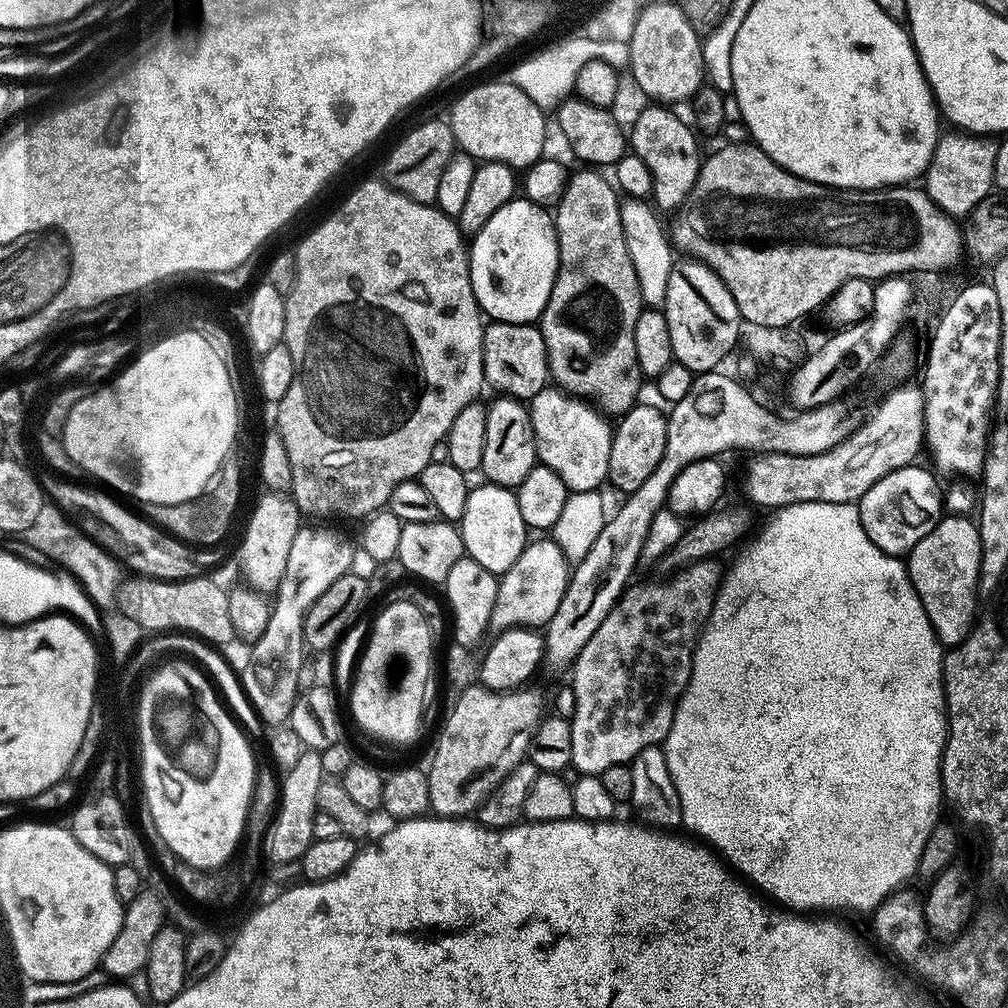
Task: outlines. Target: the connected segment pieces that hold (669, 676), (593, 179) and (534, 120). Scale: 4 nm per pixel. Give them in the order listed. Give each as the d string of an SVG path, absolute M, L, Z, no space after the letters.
M716 558L697 560L691 567L681 569L665 584L628 586L620 599L606 614L598 630L594 631L571 665L570 685L576 699L576 710L570 717L571 767L585 776L599 776L610 766L631 765L632 759L647 748L663 745L674 722L676 701L686 690L692 673L692 659L696 641L700 639L708 616L722 583L721 561Z
M584 170L588 172L573 171L568 177L568 185L562 194L562 198L554 209L554 219L556 221L556 237L558 238L558 270L556 271L556 281L552 287L552 293L548 299L548 305L544 307L544 312L540 315L538 327L540 333L544 335L544 341L548 347L548 366L550 376L561 389L570 394L575 394L581 398L593 398L601 409L606 408L615 414L623 414L638 403L636 396L640 392L640 367L638 358L634 350L634 328L638 326L638 318L642 311L642 301L640 299L640 287L638 286L638 274L634 274L634 262L630 262L630 250L626 250L626 234L622 234L622 214L620 213L621 197L618 189L611 179L603 176L600 170Z
M510 80L472 87L455 102L448 121L457 147L477 161L502 161L514 169L526 170L542 158L547 115Z

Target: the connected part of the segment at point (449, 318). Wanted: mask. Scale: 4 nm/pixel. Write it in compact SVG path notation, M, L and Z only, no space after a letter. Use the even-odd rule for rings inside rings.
M387 179L364 180L300 245L294 248L297 274L293 288L286 293L286 324L284 345L294 358L296 377L290 382L290 390L275 405L275 420L290 458L290 478L292 500L308 516L345 516L352 520L355 516L368 518L387 505L390 494L407 480L415 480L427 464L437 455L436 447L445 443L454 418L466 410L466 406L481 399L480 391L485 391L484 379L484 338L486 317L480 310L480 303L470 282L468 265L469 245L465 233L453 217L432 204L423 204L410 198L404 192L392 187Z

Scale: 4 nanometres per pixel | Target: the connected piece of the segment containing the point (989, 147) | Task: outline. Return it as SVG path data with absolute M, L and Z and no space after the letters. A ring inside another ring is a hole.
M959 130L949 133L949 136L948 133L941 135L940 141L936 143L922 184L928 197L945 215L964 218L993 191L996 182L997 145L991 144L991 139L983 136L965 134Z

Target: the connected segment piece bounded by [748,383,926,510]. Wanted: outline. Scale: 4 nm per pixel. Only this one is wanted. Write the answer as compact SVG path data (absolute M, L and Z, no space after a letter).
M919 383L904 384L896 388L876 409L872 417L861 428L856 428L845 435L842 442L835 444L830 450L813 456L791 456L781 452L769 452L755 457L756 461L748 468L748 476L752 479L752 485L748 488L748 496L756 504L764 508L779 510L791 504L802 502L834 502L856 504L886 474L890 474L899 468L905 468L907 464L917 459L920 448L925 447L926 433L924 431L924 389Z

